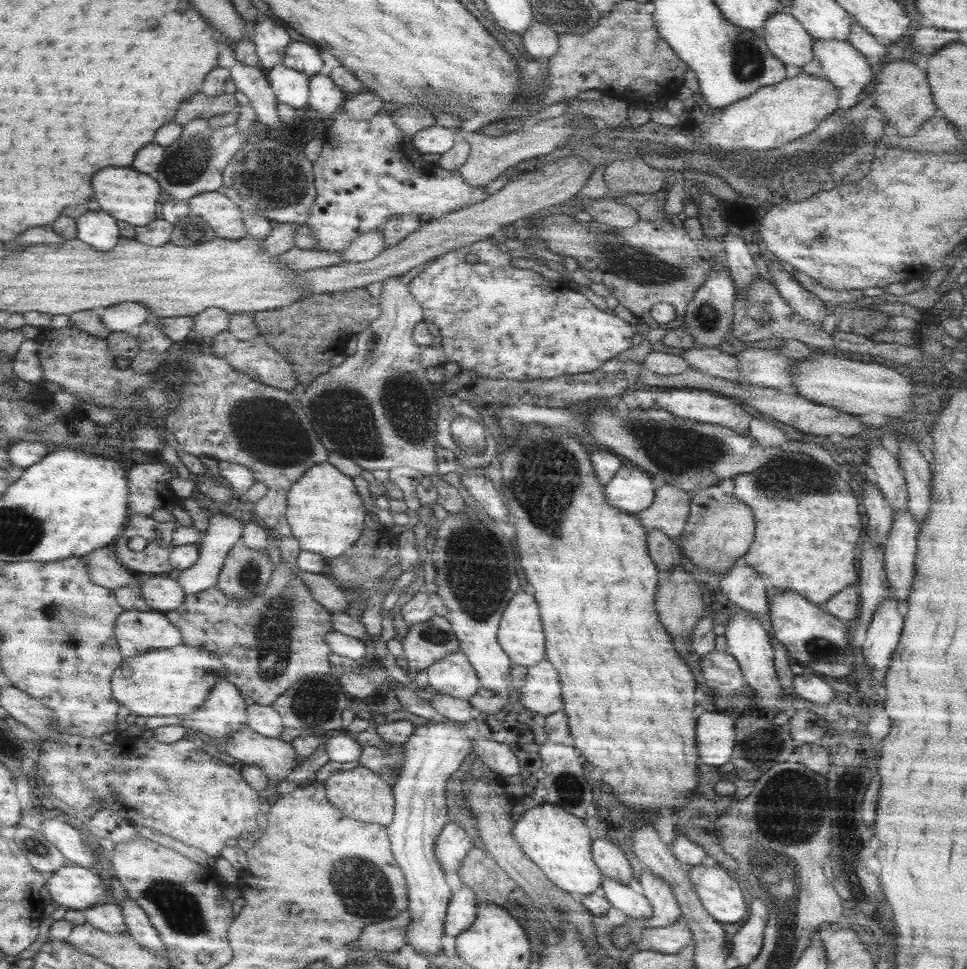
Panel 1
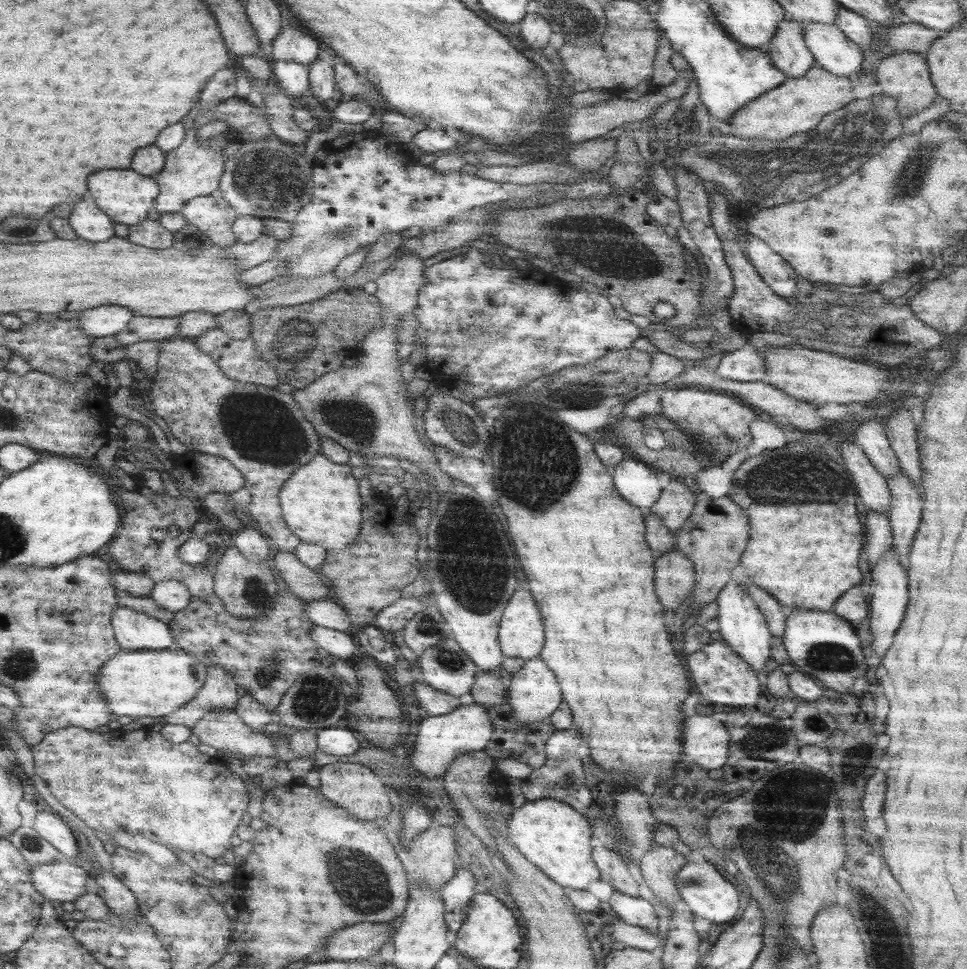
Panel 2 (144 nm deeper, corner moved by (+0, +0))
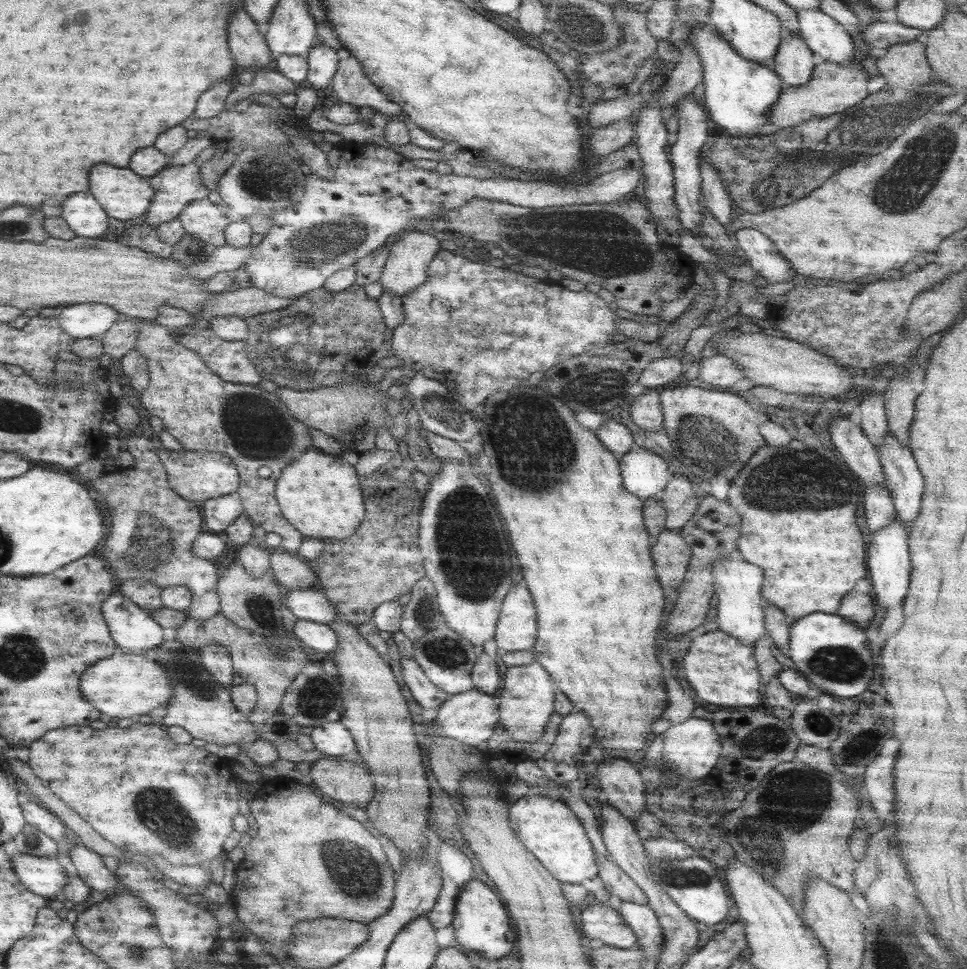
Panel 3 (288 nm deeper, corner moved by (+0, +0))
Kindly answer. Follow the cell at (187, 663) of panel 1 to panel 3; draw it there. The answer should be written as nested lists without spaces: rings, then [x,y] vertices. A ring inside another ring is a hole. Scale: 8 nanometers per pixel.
[[[115,650],[115,654],[105,660],[99,660],[83,672],[79,680],[79,690],[83,698],[101,714],[111,716],[113,720],[137,720],[139,716],[149,714],[155,708],[165,708],[171,698],[173,684],[167,670],[155,658],[143,658],[143,654],[125,654]]]

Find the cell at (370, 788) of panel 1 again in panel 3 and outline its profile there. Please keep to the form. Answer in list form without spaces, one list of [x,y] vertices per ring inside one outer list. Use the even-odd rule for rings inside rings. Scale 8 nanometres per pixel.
[[[323,758],[311,764],[309,776],[323,792],[323,796],[345,806],[361,808],[367,812],[367,806],[375,796],[371,772],[359,762]]]

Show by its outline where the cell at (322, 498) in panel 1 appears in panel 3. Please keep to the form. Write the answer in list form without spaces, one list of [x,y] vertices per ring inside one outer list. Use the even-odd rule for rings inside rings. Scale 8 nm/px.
[[[309,450],[281,470],[275,480],[275,502],[283,520],[303,536],[295,556],[307,560],[309,566],[323,554],[323,542],[341,542],[357,532],[365,516],[363,494],[355,468],[343,458],[329,458],[317,450]]]

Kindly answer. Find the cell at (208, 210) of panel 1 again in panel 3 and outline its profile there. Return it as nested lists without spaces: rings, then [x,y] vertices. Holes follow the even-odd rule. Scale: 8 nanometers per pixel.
[[[203,198],[189,202],[187,208],[183,208],[183,212],[177,216],[177,220],[181,222],[185,234],[203,240],[205,246],[221,248],[225,246],[225,228],[231,224],[233,216],[227,218],[219,204]]]

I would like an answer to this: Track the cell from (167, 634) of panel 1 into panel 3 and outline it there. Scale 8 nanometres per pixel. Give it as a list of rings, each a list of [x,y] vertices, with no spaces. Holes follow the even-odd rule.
[[[117,592],[103,602],[101,614],[119,652],[143,654],[163,642],[161,624]]]

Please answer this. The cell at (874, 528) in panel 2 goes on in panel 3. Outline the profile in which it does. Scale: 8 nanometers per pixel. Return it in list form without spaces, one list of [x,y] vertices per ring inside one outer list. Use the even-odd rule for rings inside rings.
[[[885,488],[863,490],[863,508],[865,508],[865,526],[869,530],[871,540],[879,530],[883,530],[895,520],[895,508]]]

